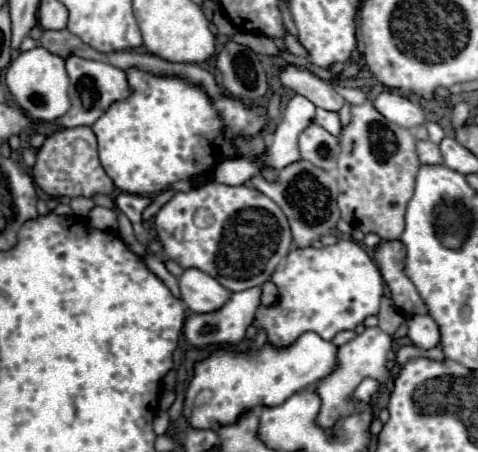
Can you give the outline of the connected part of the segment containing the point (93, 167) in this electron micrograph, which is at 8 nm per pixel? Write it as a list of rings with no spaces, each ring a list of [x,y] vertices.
[[[91,127],[59,129],[51,133],[37,149],[37,161],[31,169],[33,181],[51,197],[93,197],[97,193],[111,195],[115,191],[113,179],[101,167],[97,155],[97,137]]]

